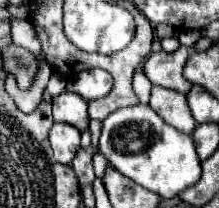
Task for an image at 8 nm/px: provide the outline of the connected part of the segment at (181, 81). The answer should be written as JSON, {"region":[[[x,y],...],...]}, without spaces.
{"region":[[[180,46],[176,52],[156,52],[150,54],[150,58],[144,64],[144,74],[152,84],[176,90],[186,94],[192,84],[186,82],[182,68],[188,60],[188,48]]]}

